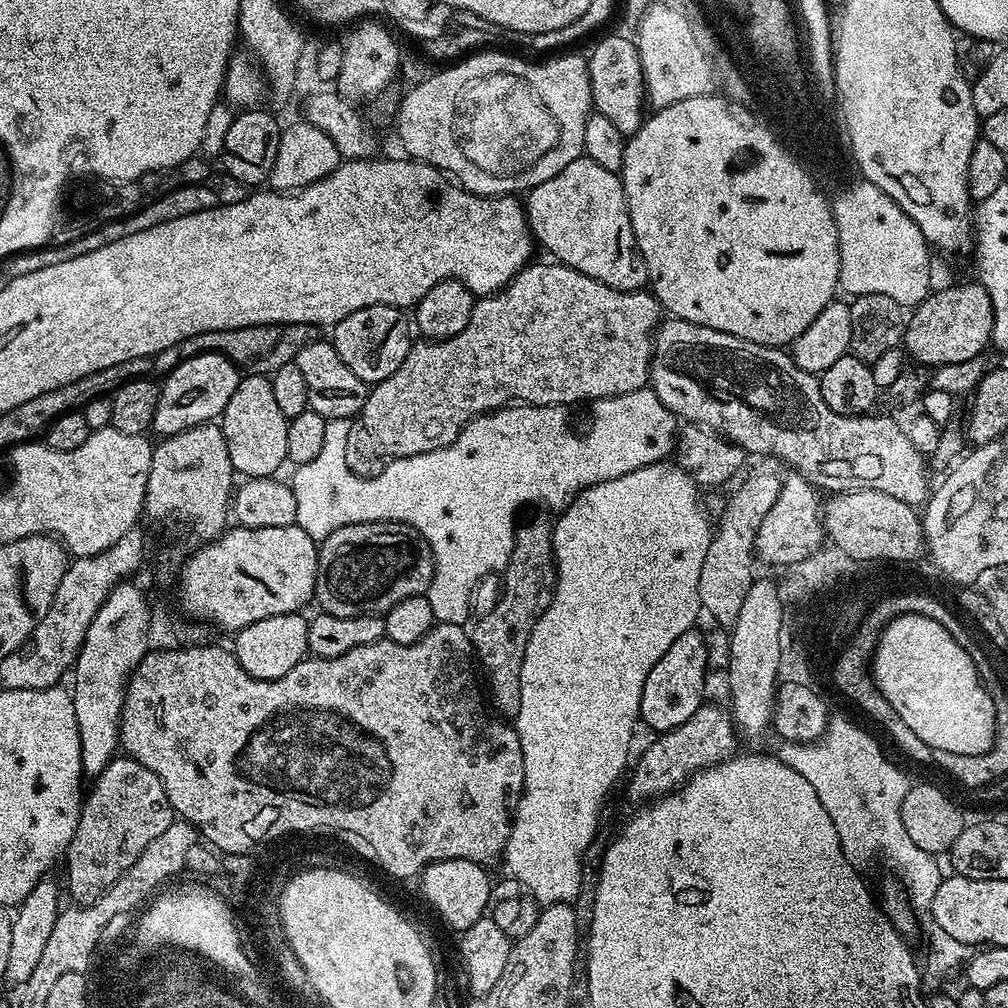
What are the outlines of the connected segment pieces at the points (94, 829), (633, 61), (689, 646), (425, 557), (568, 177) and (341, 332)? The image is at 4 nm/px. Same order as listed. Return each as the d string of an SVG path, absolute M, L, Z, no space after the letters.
M113 758L106 770L91 781L92 789L89 792L87 789L83 797L74 838L68 843L66 892L80 906L94 903L103 892L110 890L110 886L138 862L138 854L142 854L154 838L166 834L174 819L160 776L146 770L137 760L120 759Z
M604 36L593 46L592 53L587 53L586 59L595 111L599 115L610 118L610 122L614 122L614 126L618 126L618 130L626 138L632 136L646 119L646 111L644 112L644 108L646 109L644 75L642 74L642 62L635 43L629 37L627 40L624 36Z
M693 630L682 634L682 638L677 638L670 650L666 650L666 654L662 654L658 662L654 662L654 670L646 674L640 703L643 727L645 724L646 727L653 728L653 733L659 734L682 726L682 722L686 722L686 718L690 718L690 714L694 714L694 710L698 710L705 703L704 679L708 675L710 669L705 633Z
M379 520L373 524L347 524L319 541L314 600L321 604L319 607L323 611L338 618L383 616L398 602L402 602L402 598L425 595L434 573L436 563L426 538L422 538L422 534L409 524L393 524L390 520Z
M579 156L554 178L528 189L523 206L535 243L544 244L553 261L614 286L614 290L638 292L649 283L630 222L624 181L617 173L598 166L589 156Z
M385 304L366 306L346 318L342 318L331 329L330 343L338 350L338 358L362 378L369 386L382 382L402 366L406 354L414 343L414 328L403 311Z

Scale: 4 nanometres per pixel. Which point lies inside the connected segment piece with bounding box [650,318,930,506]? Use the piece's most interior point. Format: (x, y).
(757, 397)

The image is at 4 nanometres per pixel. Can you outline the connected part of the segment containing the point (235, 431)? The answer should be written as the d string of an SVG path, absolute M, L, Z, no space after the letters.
M245 375L240 381L234 398L226 402L226 410L219 418L219 426L226 438L226 450L230 450L233 473L241 477L275 477L280 467L285 467L286 430L289 419L284 417L274 399L272 382L267 375Z

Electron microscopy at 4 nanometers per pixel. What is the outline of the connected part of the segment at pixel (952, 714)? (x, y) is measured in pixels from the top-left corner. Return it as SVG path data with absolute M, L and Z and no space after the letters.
M917 613L893 617L879 633L876 649L871 655L870 671L879 693L889 700L902 721L918 734L918 738L933 750L981 756L992 749L996 737L994 702L980 680L970 654L951 637L949 630L941 623L934 622L934 618Z

